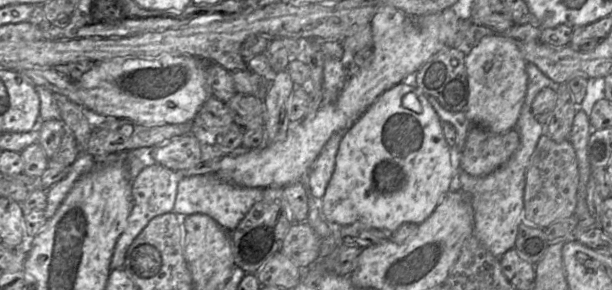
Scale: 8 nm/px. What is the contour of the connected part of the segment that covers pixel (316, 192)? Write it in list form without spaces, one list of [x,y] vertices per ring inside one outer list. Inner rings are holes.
[[[345,131],[334,133],[327,141],[308,173],[308,184],[313,197],[321,199],[335,168],[335,158]]]

